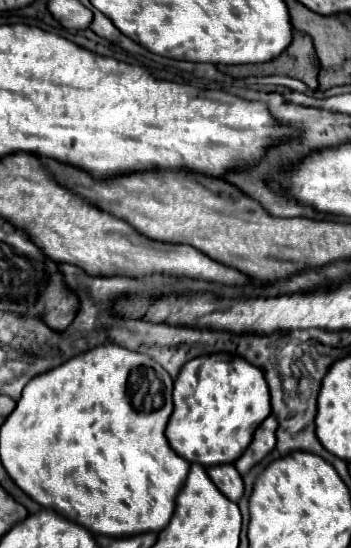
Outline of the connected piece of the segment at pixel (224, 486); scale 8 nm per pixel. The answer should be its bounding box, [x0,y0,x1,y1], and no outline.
[206,465,244,503]

